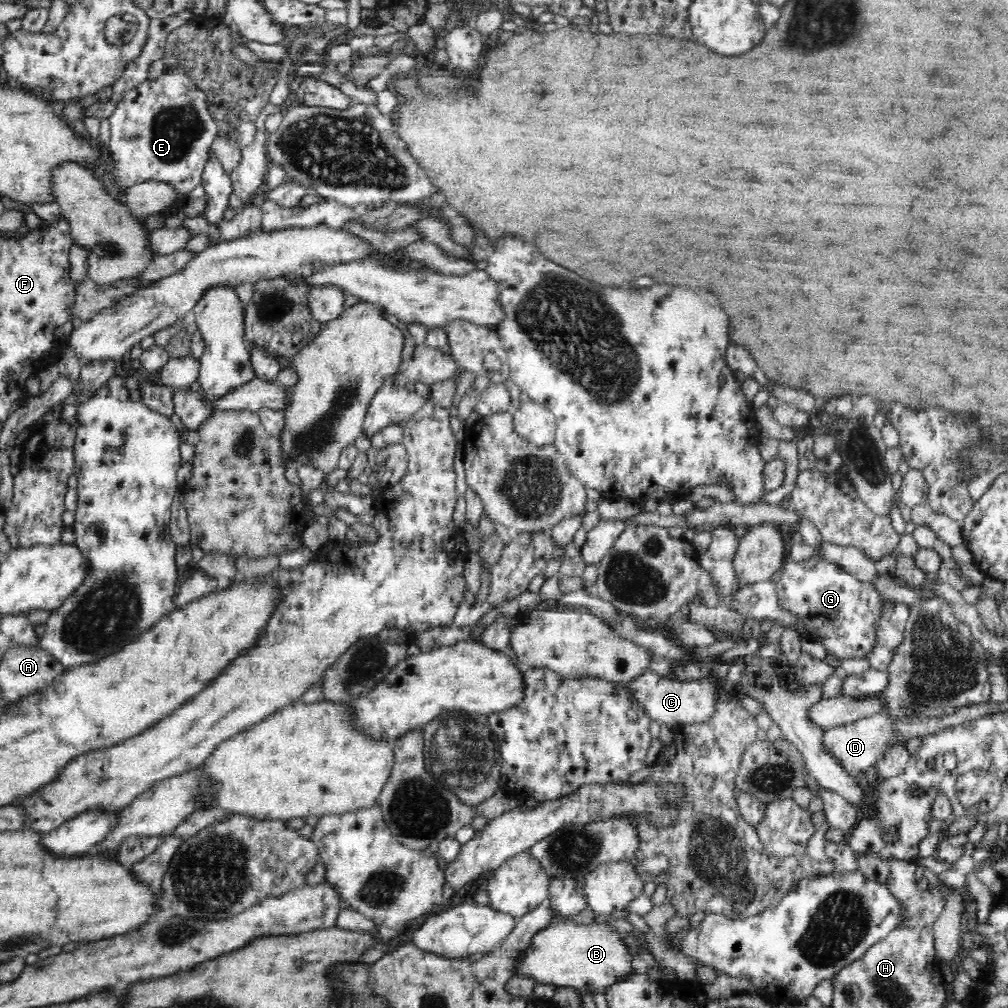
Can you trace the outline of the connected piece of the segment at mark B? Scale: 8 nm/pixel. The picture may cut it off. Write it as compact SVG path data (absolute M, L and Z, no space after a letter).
M552 920L546 928L534 932L526 949L516 953L513 970L516 975L534 979L542 984L572 987L583 994L604 993L618 977L635 972L633 956L621 939L616 927L595 923L583 925L570 920Z

